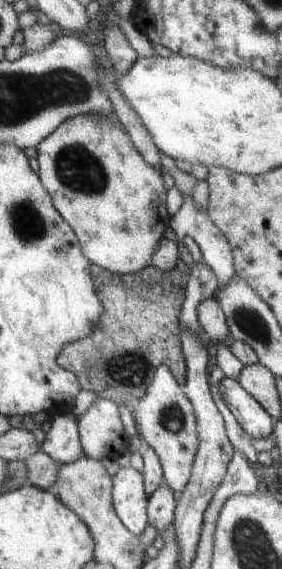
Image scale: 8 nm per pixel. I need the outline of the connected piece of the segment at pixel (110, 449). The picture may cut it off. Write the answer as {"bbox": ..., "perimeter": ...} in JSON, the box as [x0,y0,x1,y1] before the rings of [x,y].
{"bbox":[79,397,130,461],"perimeter":[[[107,397],[99,398],[85,415],[79,417],[79,422],[82,433],[82,444],[87,456],[99,461],[102,461],[104,457],[117,460],[123,453],[129,451],[130,437],[123,426],[125,422],[120,405],[115,400]]]}

